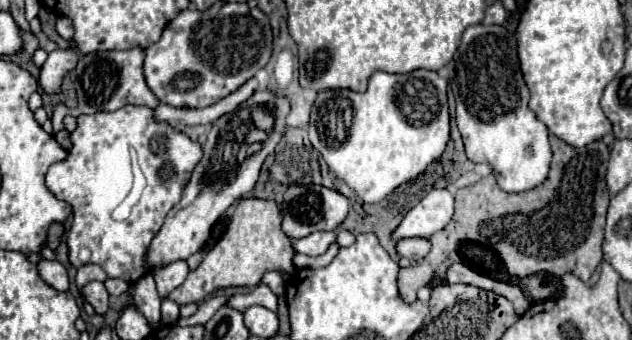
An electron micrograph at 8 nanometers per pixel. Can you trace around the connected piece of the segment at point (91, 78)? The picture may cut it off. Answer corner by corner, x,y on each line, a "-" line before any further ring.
140,47
126,51
96,51
90,55
82,55
76,65
74,89
78,97
78,107
74,113
82,115
96,111
116,111
124,105
146,105
154,109
160,101
144,81
142,63
144,63
144,49

